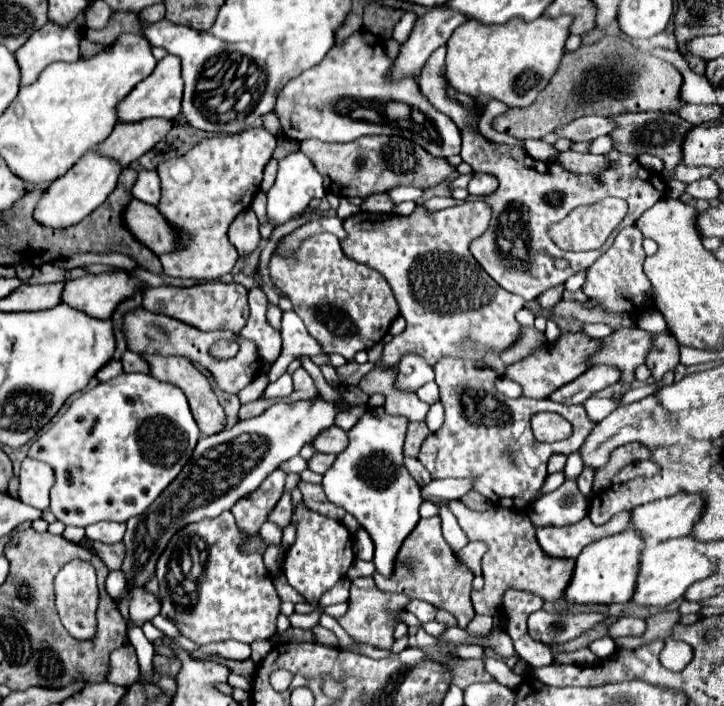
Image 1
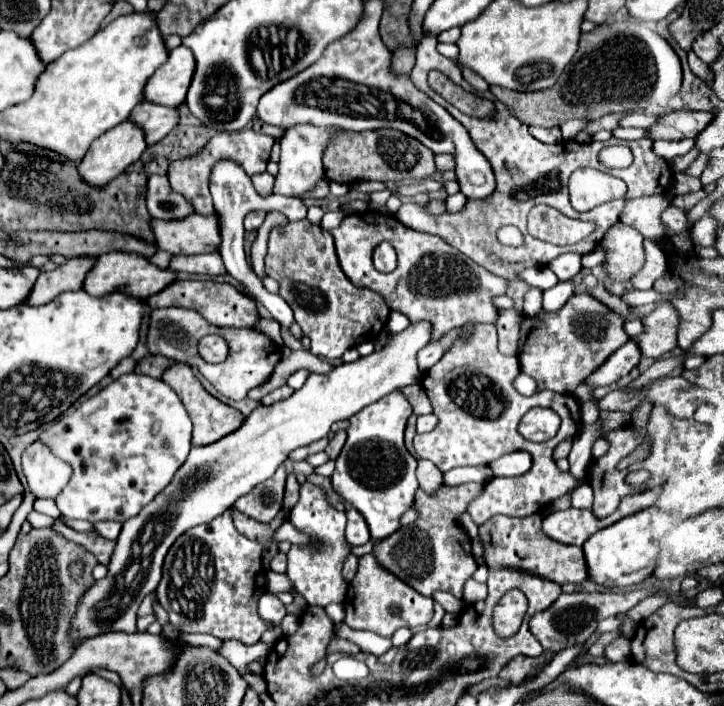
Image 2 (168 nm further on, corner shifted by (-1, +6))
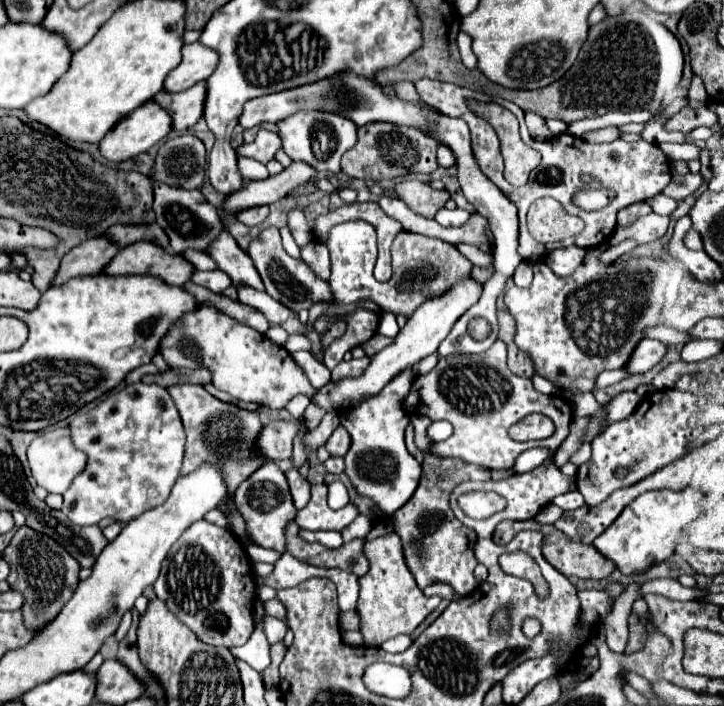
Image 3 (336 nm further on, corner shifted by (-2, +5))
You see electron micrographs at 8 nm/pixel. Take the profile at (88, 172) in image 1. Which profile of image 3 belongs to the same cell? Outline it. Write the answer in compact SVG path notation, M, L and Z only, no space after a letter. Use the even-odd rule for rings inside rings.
M149 101L115 125L101 139L99 151L107 161L121 163L149 151L169 131L169 115Z

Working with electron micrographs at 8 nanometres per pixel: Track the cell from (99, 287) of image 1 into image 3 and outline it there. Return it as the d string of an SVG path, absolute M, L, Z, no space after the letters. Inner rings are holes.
M141 241L121 249L103 269L105 275L153 275L167 285L181 287L189 281L193 265L179 255L161 251L155 243Z

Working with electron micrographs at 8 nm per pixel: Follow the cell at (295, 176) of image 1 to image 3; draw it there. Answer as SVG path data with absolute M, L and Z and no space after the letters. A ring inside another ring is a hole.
M297 113L291 115L289 119L283 119L277 123L279 127L279 137L283 141L283 149L285 153L293 159L293 161L303 161L307 165L311 165L315 171L323 173L323 171L331 171L338 178L350 181L350 176L341 172L340 161L341 155L353 147L353 143L357 141L357 127L355 123L351 123L345 117L339 115L329 115L329 113Z

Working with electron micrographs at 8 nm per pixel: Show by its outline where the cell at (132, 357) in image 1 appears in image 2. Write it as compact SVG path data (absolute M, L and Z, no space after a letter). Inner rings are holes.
M150 354L150 356L146 356L146 358L142 358L142 360L138 362L136 374L146 374L146 376L150 376L150 378L162 378L162 374L164 374L170 366L174 366L174 364L176 364L174 360L168 360L168 358L164 358L164 356L154 356L154 354Z

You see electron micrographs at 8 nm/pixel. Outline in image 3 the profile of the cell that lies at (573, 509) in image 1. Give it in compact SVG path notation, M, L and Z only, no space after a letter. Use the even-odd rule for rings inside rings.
M621 391L621 393L617 393L615 397L613 397L613 401L607 405L607 423L605 423L605 427L609 427L613 421L619 421L619 419L625 419L627 415L631 415L635 409L637 409L637 405L639 405L639 401L641 401L641 397L635 393L635 391Z

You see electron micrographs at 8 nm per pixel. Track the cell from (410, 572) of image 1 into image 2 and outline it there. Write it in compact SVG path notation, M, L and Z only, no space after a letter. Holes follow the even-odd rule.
M468 482L460 486L442 484L434 494L418 488L414 506L418 510L416 522L410 526L402 526L396 534L384 538L374 546L378 562L396 574L400 580L410 584L422 596L432 596L436 590L444 590L462 598L462 588L468 578L476 572L478 564L472 556L472 540L466 530L458 524L458 516L466 510L468 502L474 500L482 492L482 484Z

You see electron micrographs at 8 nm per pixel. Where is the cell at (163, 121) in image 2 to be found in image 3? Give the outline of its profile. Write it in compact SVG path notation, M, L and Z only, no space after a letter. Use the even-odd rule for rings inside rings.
M205 81L193 85L187 91L181 91L177 95L169 95L161 91L159 95L153 97L153 101L163 107L171 121L173 121L173 131L185 131L197 123L203 111L203 101L205 101Z

